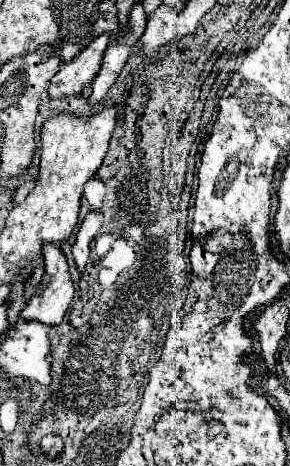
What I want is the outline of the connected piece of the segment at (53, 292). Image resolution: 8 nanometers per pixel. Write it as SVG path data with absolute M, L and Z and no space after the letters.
M45 242L45 274L33 298L21 310L25 320L39 320L43 324L59 324L73 300L73 282L67 268L67 258L59 246Z

